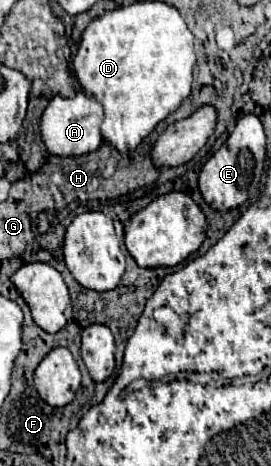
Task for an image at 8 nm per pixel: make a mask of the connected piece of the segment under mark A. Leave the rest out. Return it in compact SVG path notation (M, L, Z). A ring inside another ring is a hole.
M76 94L72 98L62 98L62 96L54 96L48 104L48 108L42 114L42 122L40 122L40 134L42 134L42 142L46 144L48 152L54 156L82 156L82 154L90 154L94 150L98 150L98 146L102 144L102 136L100 136L100 124L104 120L104 110L102 104L96 102L94 98L88 98L86 94Z

